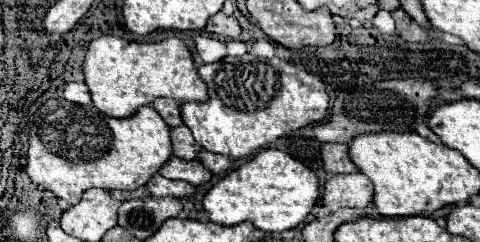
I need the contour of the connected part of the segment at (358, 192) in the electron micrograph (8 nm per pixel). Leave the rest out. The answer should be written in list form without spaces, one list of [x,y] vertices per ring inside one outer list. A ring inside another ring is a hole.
[[[337,174],[325,184],[323,208],[341,210],[341,208],[365,208],[373,200],[373,184],[371,180],[357,174]]]

